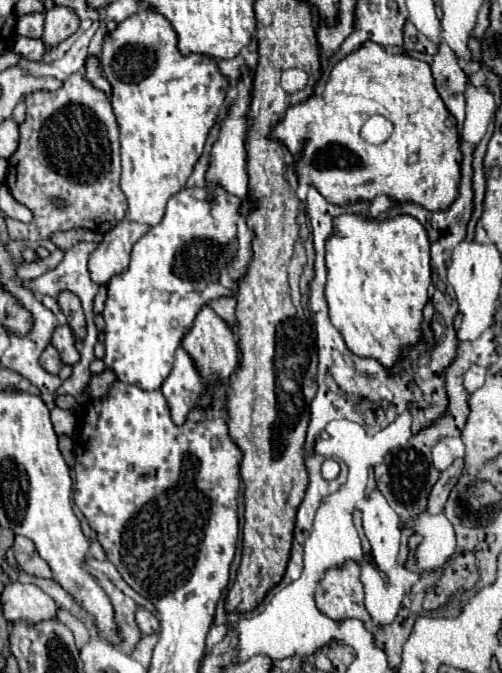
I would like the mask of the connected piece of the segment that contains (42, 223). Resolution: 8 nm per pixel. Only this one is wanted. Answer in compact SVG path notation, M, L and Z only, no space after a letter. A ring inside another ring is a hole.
M59 87L57 91L33 91L25 97L25 103L19 101L13 119L19 125L21 131L21 143L17 151L9 159L9 173L7 173L7 187L11 195L31 209L33 221L29 225L23 225L19 221L9 223L7 221L7 233L11 239L19 241L43 241L51 239L57 231L67 231L73 227L91 229L97 233L107 233L115 223L119 223L127 211L127 199L119 189L119 129L117 121L111 109L109 97L95 89L95 87ZM51 197L61 197L67 205L55 207L51 203Z

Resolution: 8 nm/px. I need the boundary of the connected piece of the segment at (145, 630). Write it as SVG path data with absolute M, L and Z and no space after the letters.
M139 607L139 611L137 611L137 625L143 635L159 633L159 619L151 611L147 611L145 607Z

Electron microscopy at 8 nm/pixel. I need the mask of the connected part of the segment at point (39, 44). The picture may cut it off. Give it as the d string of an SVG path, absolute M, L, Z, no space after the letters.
M17 37L15 39L15 45L13 45L13 51L17 51L19 55L27 57L27 59L35 59L35 61L41 61L47 47L43 43L43 39L29 39L29 37Z

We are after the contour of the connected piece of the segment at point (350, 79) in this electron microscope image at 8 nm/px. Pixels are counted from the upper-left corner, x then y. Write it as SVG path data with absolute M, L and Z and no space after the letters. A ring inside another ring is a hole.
M363 43L355 53L337 63L323 95L313 95L311 99L289 107L285 119L275 127L273 137L285 143L291 153L301 151L303 147L303 157L297 161L299 181L315 185L329 203L341 207L357 201L373 201L375 197L385 195L397 203L409 201L427 211L445 211L459 197L463 155L457 121L437 93L431 67L425 61L391 53L377 43ZM371 115L383 115L395 127L391 139L381 145L371 145L361 137L361 127Z

